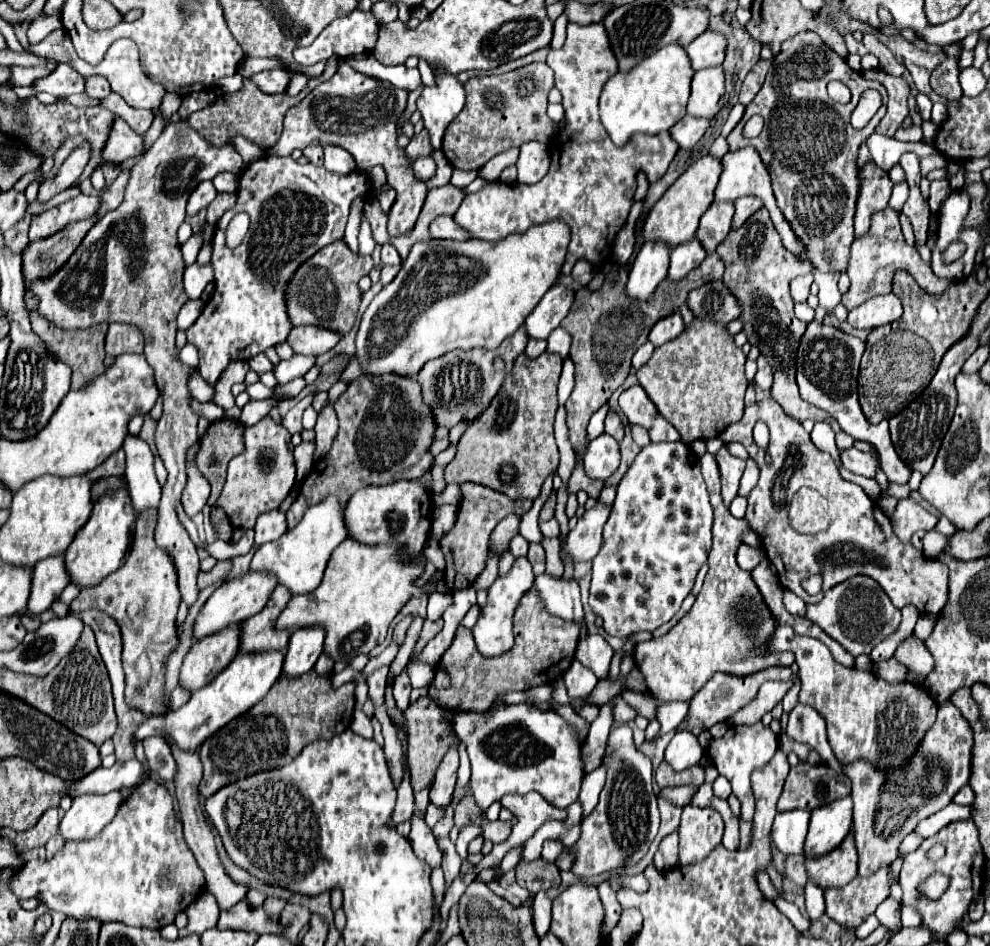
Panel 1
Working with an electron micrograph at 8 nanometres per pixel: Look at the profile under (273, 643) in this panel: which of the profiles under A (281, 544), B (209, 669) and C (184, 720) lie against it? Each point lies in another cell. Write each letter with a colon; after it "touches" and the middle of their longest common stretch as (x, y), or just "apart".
A: touches (286, 588)
B: touches (238, 638)
C: touches (262, 652)

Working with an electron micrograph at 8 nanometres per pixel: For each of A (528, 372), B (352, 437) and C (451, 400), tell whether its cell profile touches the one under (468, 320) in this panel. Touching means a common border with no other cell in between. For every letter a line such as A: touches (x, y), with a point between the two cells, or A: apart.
A: apart
B: touches (392, 373)
C: touches (467, 349)

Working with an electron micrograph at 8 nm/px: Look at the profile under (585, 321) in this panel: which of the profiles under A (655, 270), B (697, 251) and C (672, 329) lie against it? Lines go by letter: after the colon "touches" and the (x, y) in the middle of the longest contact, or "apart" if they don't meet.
A: touches (635, 297)
B: touches (688, 272)
C: touches (658, 321)

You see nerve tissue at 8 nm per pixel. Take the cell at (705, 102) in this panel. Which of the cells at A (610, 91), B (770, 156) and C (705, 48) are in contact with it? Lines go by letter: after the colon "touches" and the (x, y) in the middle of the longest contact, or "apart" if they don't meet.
A: touches (689, 93)
B: apart
C: touches (709, 67)

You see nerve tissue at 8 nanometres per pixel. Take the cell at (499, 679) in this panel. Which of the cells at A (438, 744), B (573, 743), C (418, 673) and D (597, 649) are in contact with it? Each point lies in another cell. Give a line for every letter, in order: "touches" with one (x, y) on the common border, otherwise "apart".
A: touches (437, 702)
B: touches (474, 711)
C: touches (433, 677)
D: touches (575, 649)

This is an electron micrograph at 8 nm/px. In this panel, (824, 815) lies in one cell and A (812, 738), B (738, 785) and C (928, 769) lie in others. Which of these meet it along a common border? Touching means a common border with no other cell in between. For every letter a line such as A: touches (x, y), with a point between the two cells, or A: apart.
A: apart
B: apart
C: touches (852, 810)

